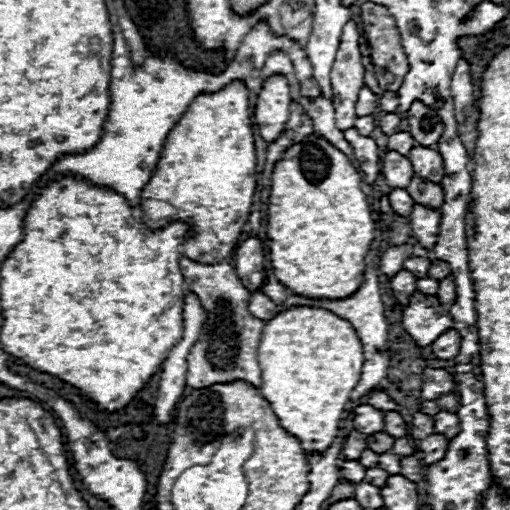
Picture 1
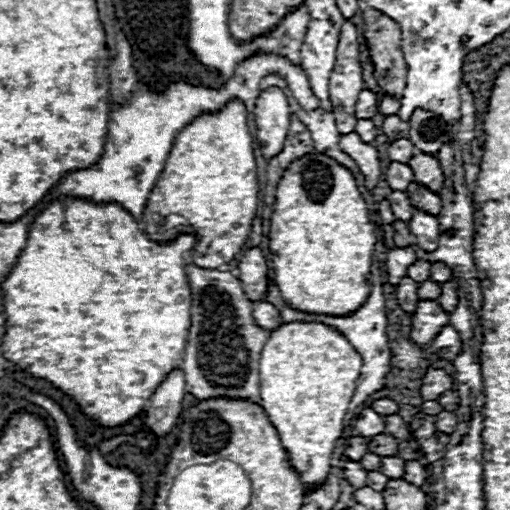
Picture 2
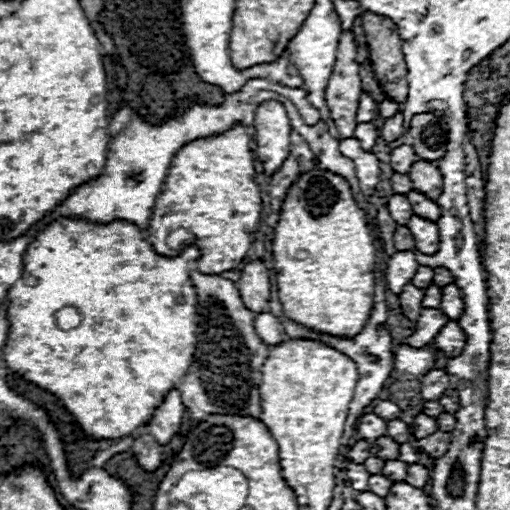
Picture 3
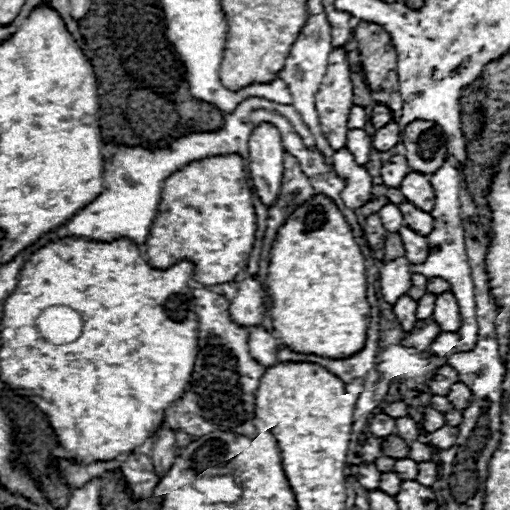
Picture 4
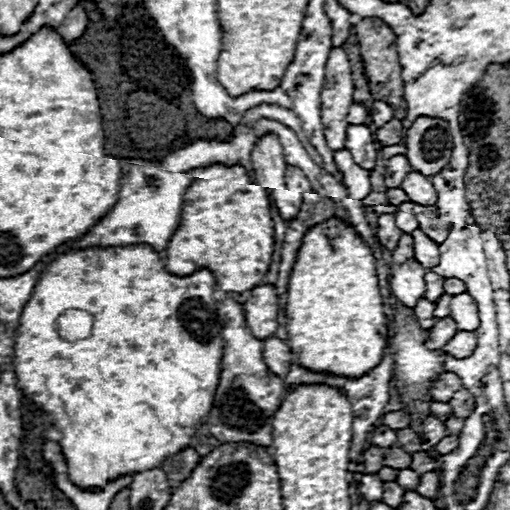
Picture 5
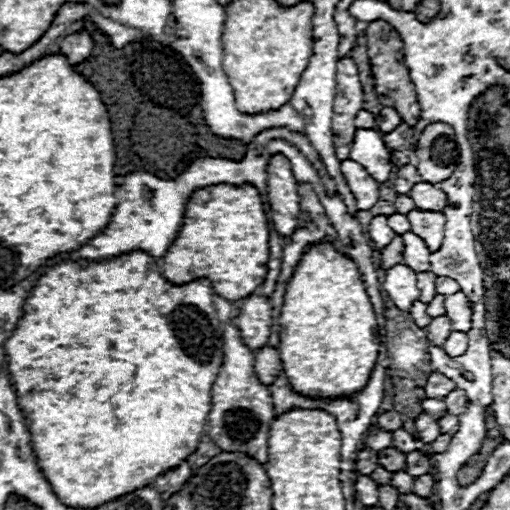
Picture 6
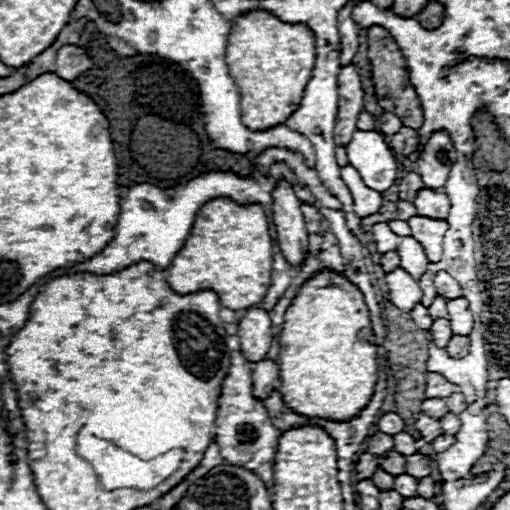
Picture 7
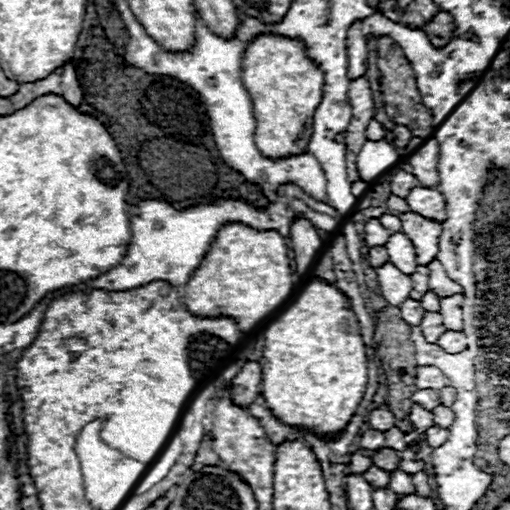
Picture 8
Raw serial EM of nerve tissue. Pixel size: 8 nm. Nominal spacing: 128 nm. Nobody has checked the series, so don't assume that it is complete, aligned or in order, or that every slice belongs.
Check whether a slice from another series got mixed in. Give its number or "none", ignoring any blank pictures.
none

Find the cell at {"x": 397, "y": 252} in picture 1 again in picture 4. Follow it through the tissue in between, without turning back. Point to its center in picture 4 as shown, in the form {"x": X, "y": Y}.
{"x": 395, "y": 277}

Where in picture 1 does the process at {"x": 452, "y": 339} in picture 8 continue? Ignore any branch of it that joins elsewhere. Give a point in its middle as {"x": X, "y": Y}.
{"x": 446, "y": 347}

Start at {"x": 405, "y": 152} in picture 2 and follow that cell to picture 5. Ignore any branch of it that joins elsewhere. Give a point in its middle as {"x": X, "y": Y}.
{"x": 398, "y": 169}

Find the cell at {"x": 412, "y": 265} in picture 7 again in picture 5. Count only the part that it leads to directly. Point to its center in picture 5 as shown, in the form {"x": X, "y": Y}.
{"x": 426, "y": 252}

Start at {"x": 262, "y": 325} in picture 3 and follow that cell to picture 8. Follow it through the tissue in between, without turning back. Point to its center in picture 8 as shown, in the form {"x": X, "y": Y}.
{"x": 249, "y": 382}

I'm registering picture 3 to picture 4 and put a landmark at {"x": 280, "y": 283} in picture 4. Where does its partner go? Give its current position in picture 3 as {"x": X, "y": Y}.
{"x": 288, "y": 278}

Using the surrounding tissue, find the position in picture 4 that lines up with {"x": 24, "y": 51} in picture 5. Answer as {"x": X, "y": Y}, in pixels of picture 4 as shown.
{"x": 23, "y": 58}

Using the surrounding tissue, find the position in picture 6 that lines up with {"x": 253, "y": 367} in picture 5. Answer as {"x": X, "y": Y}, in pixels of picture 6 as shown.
{"x": 246, "y": 365}

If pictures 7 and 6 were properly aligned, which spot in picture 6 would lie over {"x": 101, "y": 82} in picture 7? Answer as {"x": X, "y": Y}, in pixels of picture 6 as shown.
{"x": 101, "y": 82}

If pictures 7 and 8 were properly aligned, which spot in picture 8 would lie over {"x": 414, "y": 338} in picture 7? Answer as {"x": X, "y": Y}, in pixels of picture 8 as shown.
{"x": 404, "y": 329}

